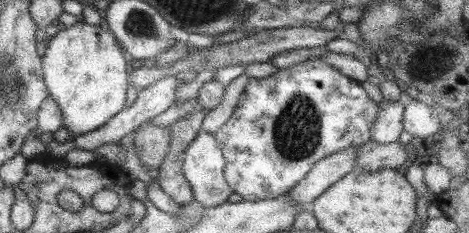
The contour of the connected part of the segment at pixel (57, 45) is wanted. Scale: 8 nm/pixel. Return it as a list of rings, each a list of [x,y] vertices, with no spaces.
[[[83,21],[58,30],[54,36],[47,38],[47,47],[41,58],[43,82],[62,117],[61,127],[68,130],[72,139],[95,131],[126,106],[129,67],[120,49],[110,31]]]

